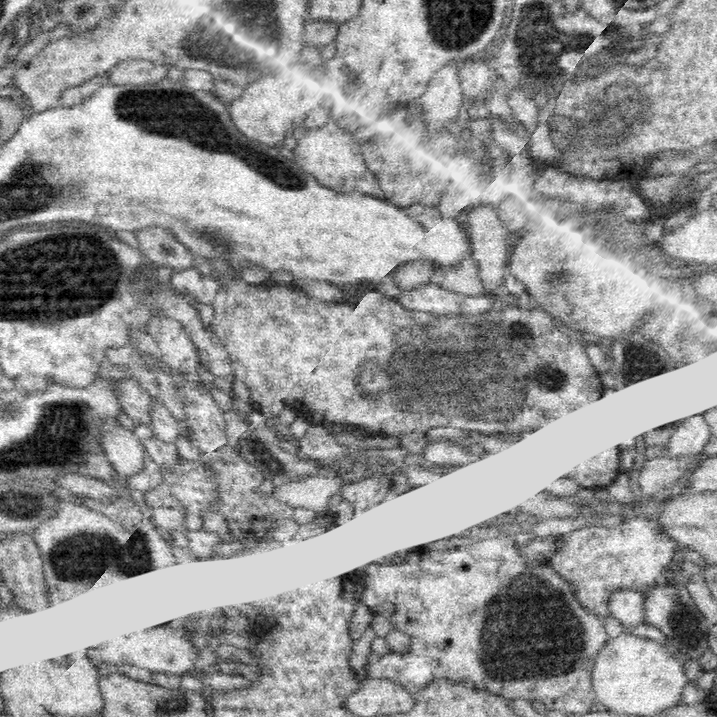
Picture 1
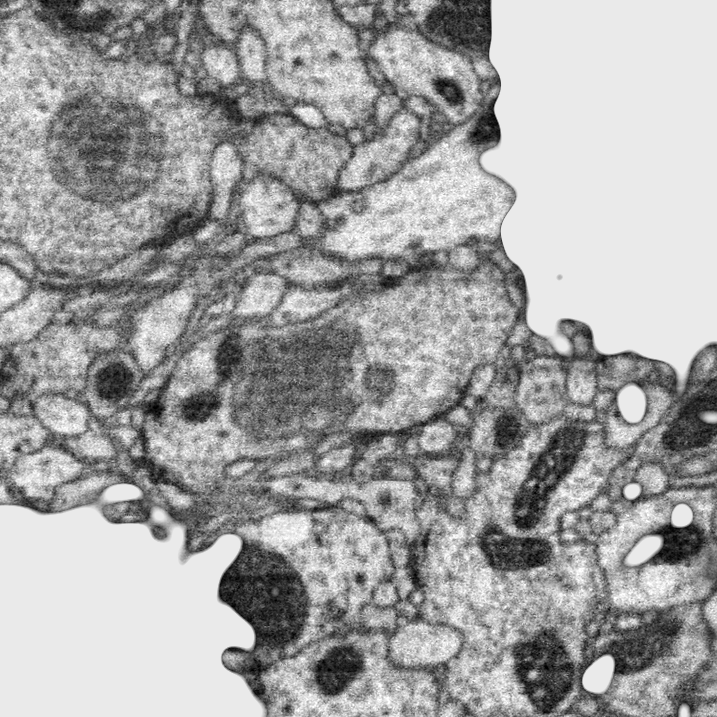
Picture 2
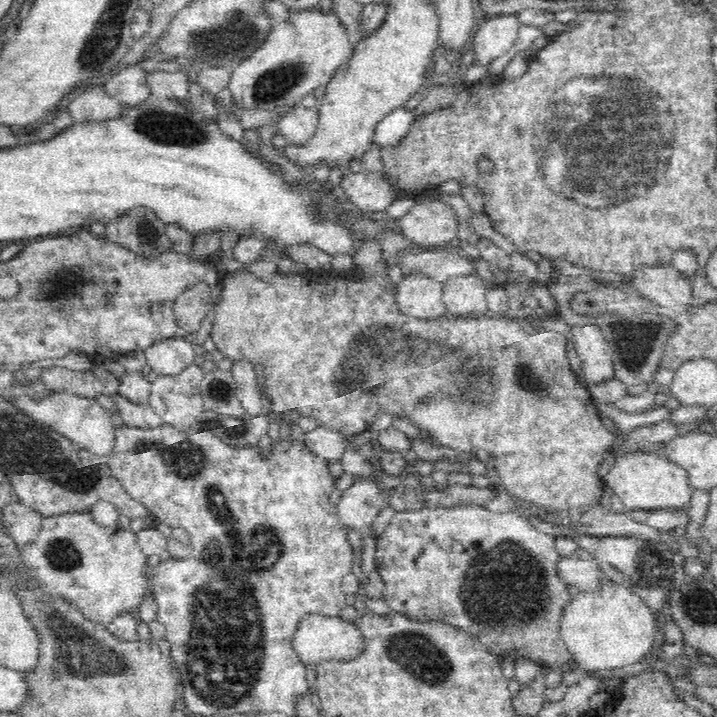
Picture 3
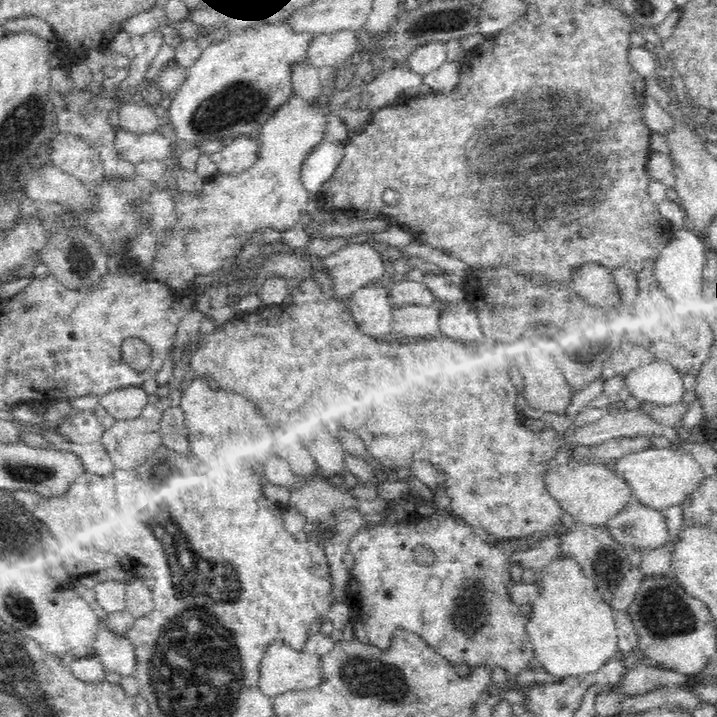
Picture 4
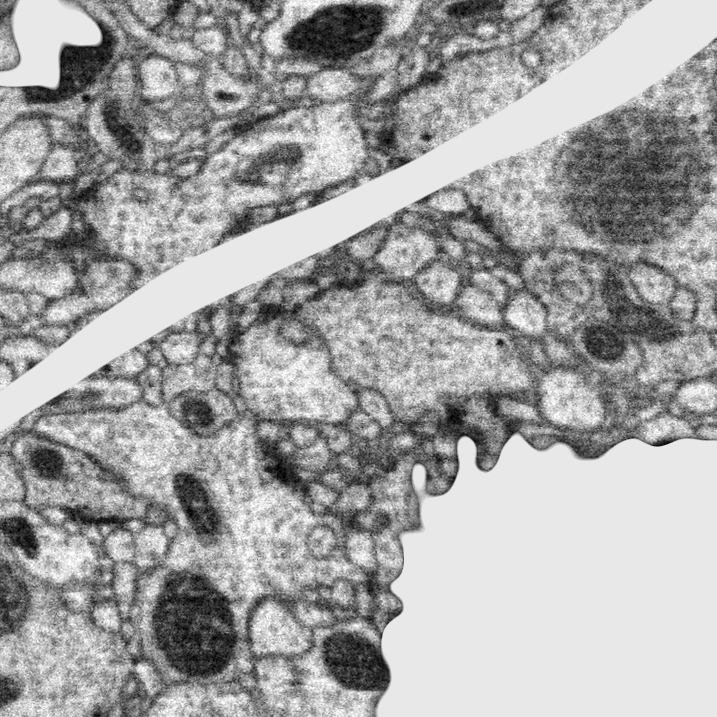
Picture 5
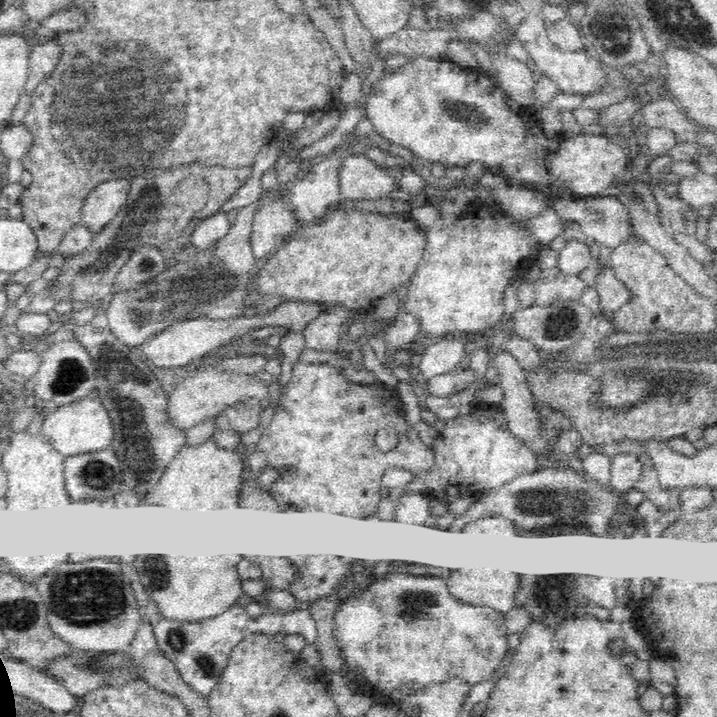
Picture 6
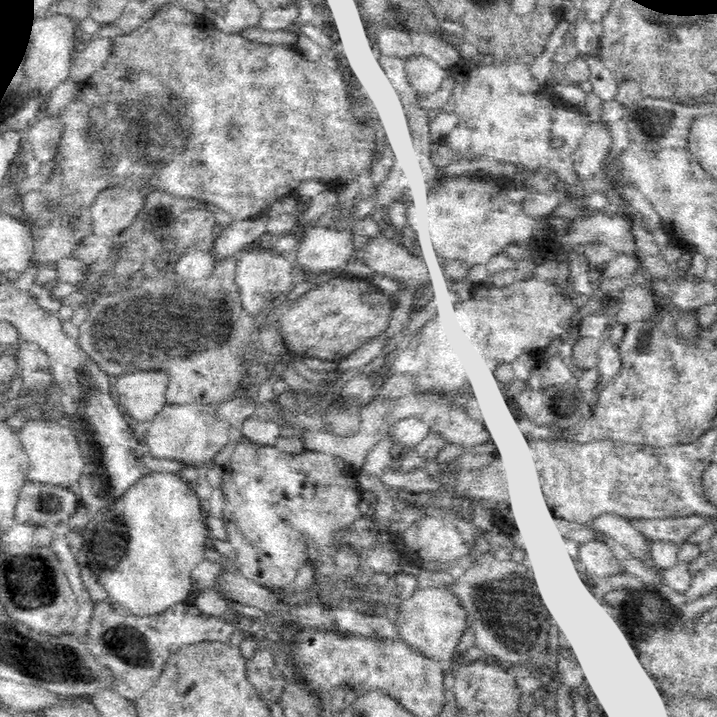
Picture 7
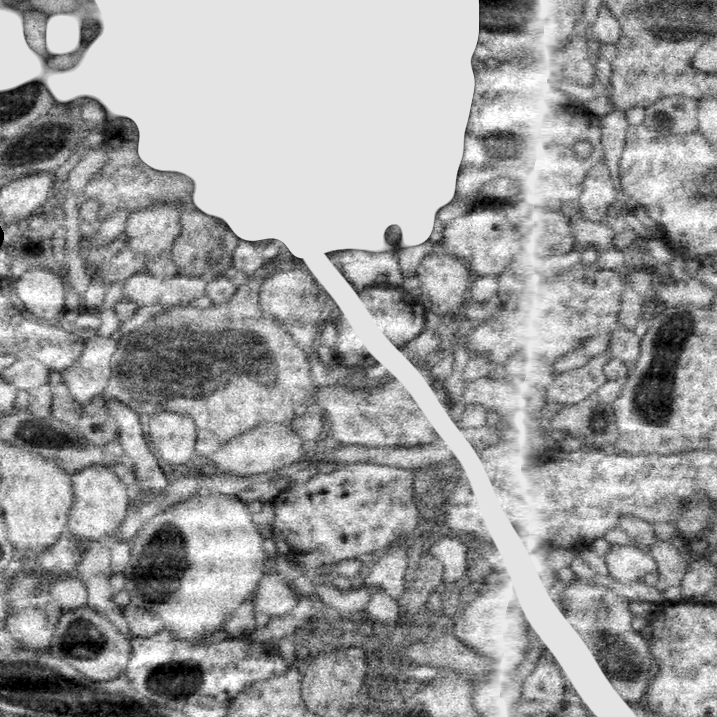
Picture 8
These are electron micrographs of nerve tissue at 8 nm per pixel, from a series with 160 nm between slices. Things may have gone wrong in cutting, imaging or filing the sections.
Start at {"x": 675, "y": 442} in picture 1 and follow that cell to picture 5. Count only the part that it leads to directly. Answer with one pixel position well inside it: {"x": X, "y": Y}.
{"x": 702, "y": 397}

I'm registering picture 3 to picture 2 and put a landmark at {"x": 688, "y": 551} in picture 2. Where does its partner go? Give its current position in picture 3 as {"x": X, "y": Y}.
{"x": 74, "y": 576}

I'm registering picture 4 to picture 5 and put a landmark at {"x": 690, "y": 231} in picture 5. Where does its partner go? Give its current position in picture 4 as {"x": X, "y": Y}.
{"x": 606, "y": 205}

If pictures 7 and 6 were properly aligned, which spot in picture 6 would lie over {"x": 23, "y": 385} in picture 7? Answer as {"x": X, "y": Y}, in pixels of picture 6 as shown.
{"x": 50, "y": 366}

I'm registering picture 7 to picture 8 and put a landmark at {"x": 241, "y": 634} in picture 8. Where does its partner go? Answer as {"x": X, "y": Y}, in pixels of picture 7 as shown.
{"x": 195, "y": 596}

